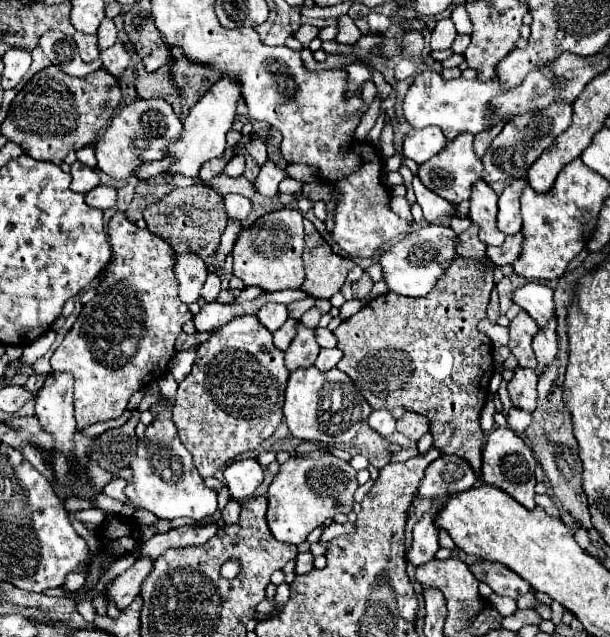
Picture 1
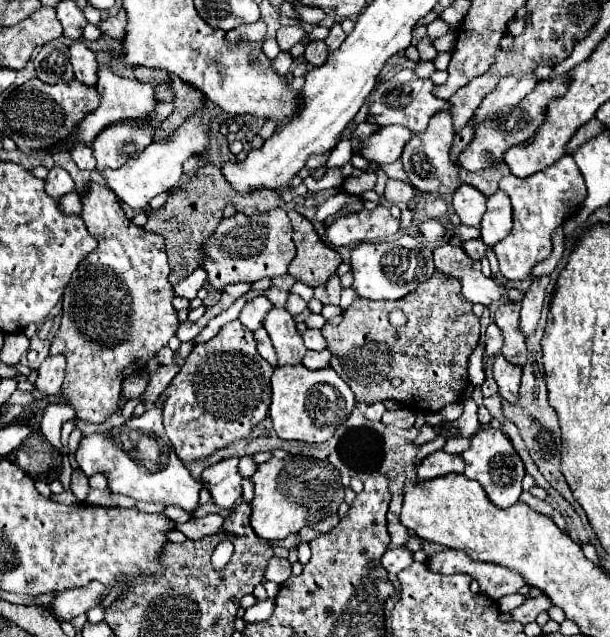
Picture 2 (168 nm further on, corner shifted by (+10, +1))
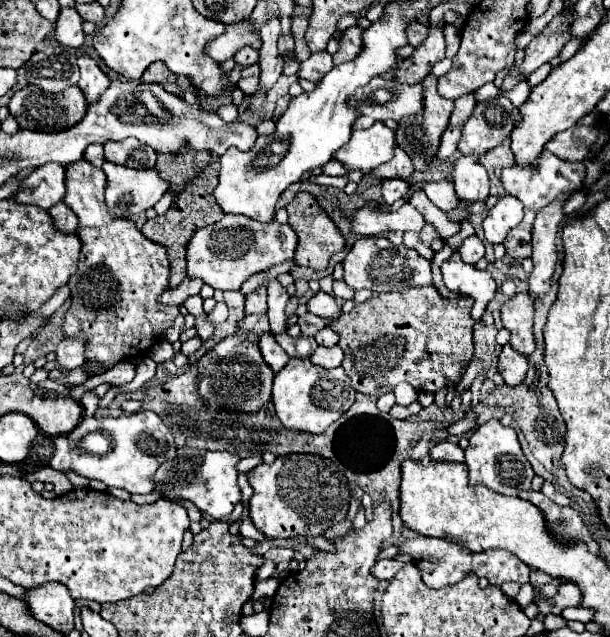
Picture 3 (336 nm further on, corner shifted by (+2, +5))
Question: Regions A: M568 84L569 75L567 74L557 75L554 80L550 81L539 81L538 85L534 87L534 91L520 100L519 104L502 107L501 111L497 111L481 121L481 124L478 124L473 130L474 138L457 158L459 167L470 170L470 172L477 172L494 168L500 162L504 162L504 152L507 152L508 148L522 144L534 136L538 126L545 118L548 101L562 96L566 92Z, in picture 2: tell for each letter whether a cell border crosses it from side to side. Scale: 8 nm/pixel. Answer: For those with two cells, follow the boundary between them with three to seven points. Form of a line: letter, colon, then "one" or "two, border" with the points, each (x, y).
A: one

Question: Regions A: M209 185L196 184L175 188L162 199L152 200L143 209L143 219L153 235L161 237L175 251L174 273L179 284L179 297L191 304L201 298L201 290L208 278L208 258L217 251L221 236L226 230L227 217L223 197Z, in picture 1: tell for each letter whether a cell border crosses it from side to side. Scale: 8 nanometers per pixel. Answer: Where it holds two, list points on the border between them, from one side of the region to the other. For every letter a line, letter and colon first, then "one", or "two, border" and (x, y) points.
A: two, border (175, 253), (192, 251), (205, 261)

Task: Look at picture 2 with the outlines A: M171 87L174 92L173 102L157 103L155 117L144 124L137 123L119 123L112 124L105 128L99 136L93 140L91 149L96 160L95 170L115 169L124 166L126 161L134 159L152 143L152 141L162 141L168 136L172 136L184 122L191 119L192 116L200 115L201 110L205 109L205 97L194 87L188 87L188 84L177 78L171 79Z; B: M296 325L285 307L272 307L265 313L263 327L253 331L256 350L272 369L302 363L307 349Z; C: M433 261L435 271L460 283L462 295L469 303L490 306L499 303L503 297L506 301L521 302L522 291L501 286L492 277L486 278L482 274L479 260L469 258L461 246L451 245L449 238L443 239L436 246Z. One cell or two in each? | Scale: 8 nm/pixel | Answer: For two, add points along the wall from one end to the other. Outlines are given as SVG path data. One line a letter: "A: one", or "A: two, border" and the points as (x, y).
A: two, border (173, 102), (171, 114), (155, 127), (152, 136), (153, 140)
B: two, border (263, 326), (274, 349), (278, 365)
C: one

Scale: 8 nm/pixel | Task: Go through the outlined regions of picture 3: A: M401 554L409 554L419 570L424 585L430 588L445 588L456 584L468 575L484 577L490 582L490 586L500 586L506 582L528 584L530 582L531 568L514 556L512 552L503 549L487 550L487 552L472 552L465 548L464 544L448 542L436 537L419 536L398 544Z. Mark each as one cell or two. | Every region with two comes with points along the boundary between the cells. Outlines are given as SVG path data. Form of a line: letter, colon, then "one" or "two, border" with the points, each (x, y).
A: one

